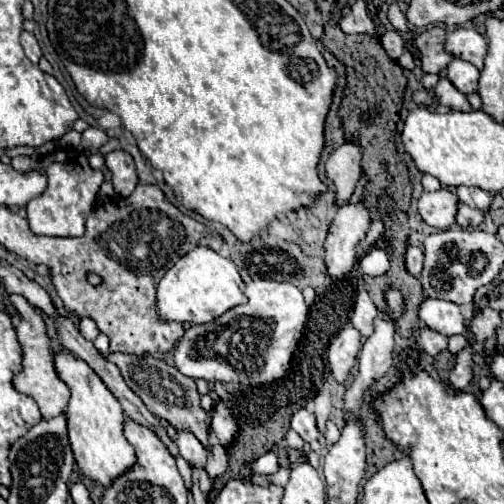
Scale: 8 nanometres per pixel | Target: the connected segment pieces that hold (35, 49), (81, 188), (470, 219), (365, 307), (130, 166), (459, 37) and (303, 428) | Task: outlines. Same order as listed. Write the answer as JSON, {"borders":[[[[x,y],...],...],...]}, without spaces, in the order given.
{"borders":[[[[27,31],[21,33],[21,47],[23,47],[23,51],[25,51],[25,55],[27,55],[27,59],[31,63],[39,63],[43,53],[41,53],[41,47],[39,47],[39,43],[37,43],[33,33],[27,33]]],[[[55,151],[43,159],[33,160],[30,156],[17,156],[12,158],[11,166],[17,171],[27,173],[27,171],[35,170],[36,168],[42,168],[47,171],[47,177],[49,177],[49,185],[47,185],[47,191],[43,195],[39,195],[37,199],[31,199],[31,205],[25,207],[27,211],[27,221],[29,221],[29,229],[35,233],[35,235],[51,235],[51,237],[79,237],[85,233],[85,219],[87,215],[93,211],[93,205],[95,205],[95,197],[97,197],[97,191],[103,183],[103,173],[101,171],[95,171],[89,167],[87,163],[87,155],[77,155],[77,159],[73,159],[71,155],[65,155],[63,151]]],[[[459,203],[459,213],[457,213],[457,223],[467,229],[467,227],[479,227],[483,223],[485,215],[479,209],[473,209],[465,203]]],[[[363,289],[359,291],[357,295],[357,303],[355,303],[355,309],[353,309],[353,315],[351,315],[351,325],[363,335],[363,337],[369,337],[373,333],[373,319],[379,315],[373,299],[369,297],[369,293]]],[[[121,149],[105,155],[105,165],[113,177],[113,189],[116,196],[129,197],[137,187],[137,171],[133,157]]],[[[459,27],[447,35],[445,49],[459,59],[471,61],[479,69],[483,69],[483,57],[487,51],[487,39],[477,29]]],[[[305,407],[299,409],[293,417],[291,417],[291,427],[303,437],[303,441],[311,443],[313,439],[319,437],[319,429],[317,429],[317,421],[315,415],[309,413]]]]}

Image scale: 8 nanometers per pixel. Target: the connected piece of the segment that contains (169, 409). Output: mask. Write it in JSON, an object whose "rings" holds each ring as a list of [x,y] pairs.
{"rings":[[[111,353],[107,355],[109,361],[113,361],[125,379],[125,383],[133,389],[135,395],[141,397],[145,407],[159,419],[169,421],[177,431],[189,431],[193,433],[203,447],[209,451],[209,423],[207,423],[207,411],[201,409],[201,395],[197,393],[197,385],[191,377],[185,377],[179,369],[167,365],[161,359],[153,357],[137,357],[137,355],[125,355],[125,353]]]}

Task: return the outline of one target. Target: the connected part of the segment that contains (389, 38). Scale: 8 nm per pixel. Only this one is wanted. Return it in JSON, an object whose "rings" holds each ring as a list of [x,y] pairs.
{"rings":[[[393,29],[387,31],[381,37],[380,42],[388,56],[393,60],[398,57],[398,50],[404,49],[406,43],[403,37]]]}

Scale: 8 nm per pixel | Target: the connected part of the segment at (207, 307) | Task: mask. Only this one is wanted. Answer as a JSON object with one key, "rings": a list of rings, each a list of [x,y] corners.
{"rings":[[[195,247],[185,257],[181,257],[173,269],[165,273],[165,277],[157,285],[157,311],[161,319],[201,325],[209,323],[215,317],[223,315],[235,305],[245,303],[243,281],[231,259],[221,257],[209,247]]]}

